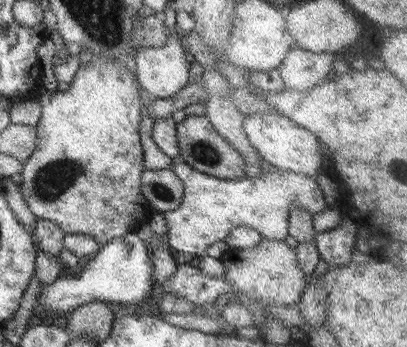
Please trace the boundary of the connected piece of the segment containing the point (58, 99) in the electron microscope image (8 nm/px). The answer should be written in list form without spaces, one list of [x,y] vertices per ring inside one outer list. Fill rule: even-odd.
[[[93,56],[91,61],[86,65],[80,65],[75,72],[72,82],[66,92],[56,93],[39,93],[37,97],[42,106],[42,114],[39,123],[37,124],[37,145],[32,156],[23,163],[21,172],[22,182],[20,185],[21,193],[24,200],[28,203],[29,209],[36,216],[36,219],[46,219],[55,222],[66,235],[71,234],[87,234],[96,240],[101,249],[106,243],[120,238],[125,234],[135,232],[139,224],[143,223],[148,216],[149,205],[147,198],[141,191],[141,176],[145,169],[145,160],[143,157],[143,146],[139,137],[139,128],[142,118],[142,92],[141,86],[138,86],[137,76],[134,76],[134,70],[129,70],[118,61],[109,61],[105,56]]]

